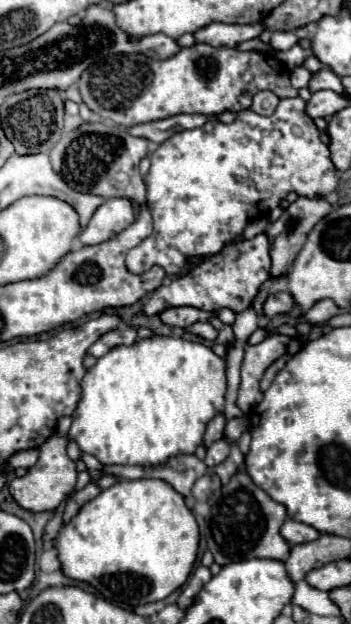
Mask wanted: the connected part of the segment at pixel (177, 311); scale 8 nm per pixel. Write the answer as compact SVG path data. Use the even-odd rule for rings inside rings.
M172 307L172 309L166 309L164 313L160 313L162 323L166 323L170 327L182 327L182 329L188 329L190 325L194 325L198 321L208 321L210 317L212 317L212 313L206 313L196 307Z

